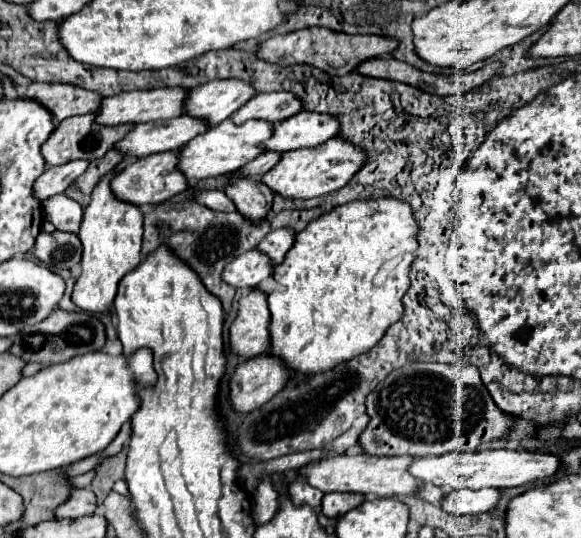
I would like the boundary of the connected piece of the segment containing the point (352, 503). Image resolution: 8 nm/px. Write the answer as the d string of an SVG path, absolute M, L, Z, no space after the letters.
M331 492L331 494L323 496L321 512L327 518L337 518L337 516L343 516L349 510L361 506L363 502L365 502L363 494L339 494L339 492Z

